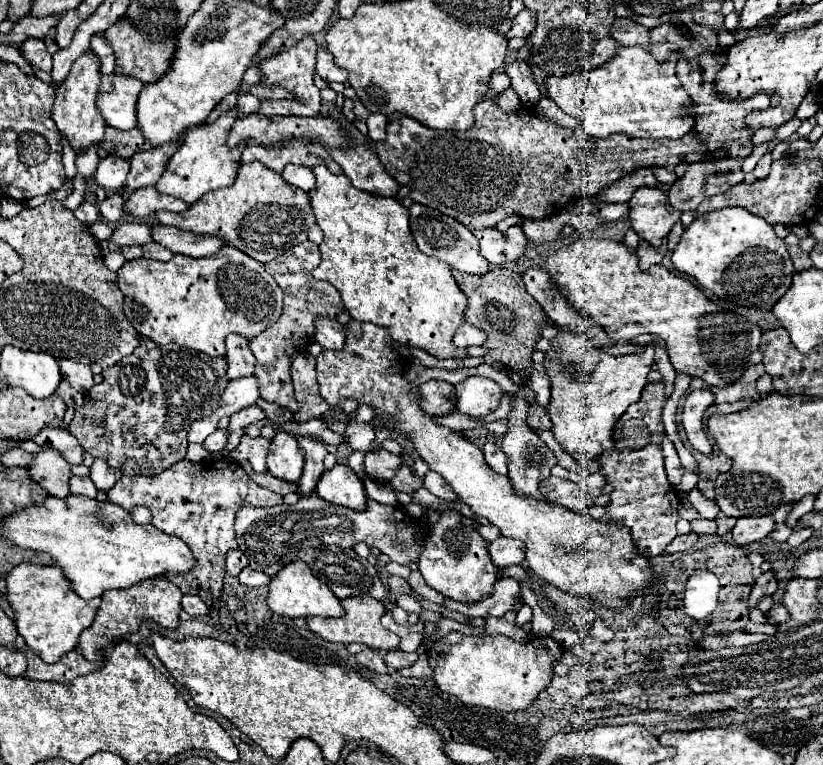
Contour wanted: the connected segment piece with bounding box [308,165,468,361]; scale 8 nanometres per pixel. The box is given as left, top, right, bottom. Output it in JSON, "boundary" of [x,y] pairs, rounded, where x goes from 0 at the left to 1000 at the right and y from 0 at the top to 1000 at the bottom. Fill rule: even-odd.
{"boundary":[[[394,216],[382,218],[382,229],[384,244],[374,252],[374,258],[379,263],[384,292],[394,302],[394,315],[389,318],[391,344],[382,352],[382,362],[403,370],[413,380],[418,401],[428,417],[469,427],[471,438],[481,448],[513,456],[532,469],[566,469],[569,459],[554,454],[549,448],[549,438],[561,422],[569,391],[557,378],[549,354],[539,341],[510,331],[498,305],[496,273],[479,258],[459,258],[433,247],[420,229],[406,229]]]}

